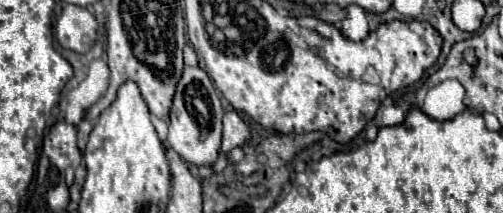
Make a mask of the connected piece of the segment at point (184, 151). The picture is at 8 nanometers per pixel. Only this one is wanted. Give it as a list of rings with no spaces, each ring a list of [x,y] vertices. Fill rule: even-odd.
[[[184,67],[182,79],[178,83],[174,105],[170,109],[170,123],[168,123],[168,143],[172,149],[186,161],[196,167],[214,165],[220,153],[220,139],[222,139],[222,115],[224,109],[220,105],[220,97],[200,67]]]

